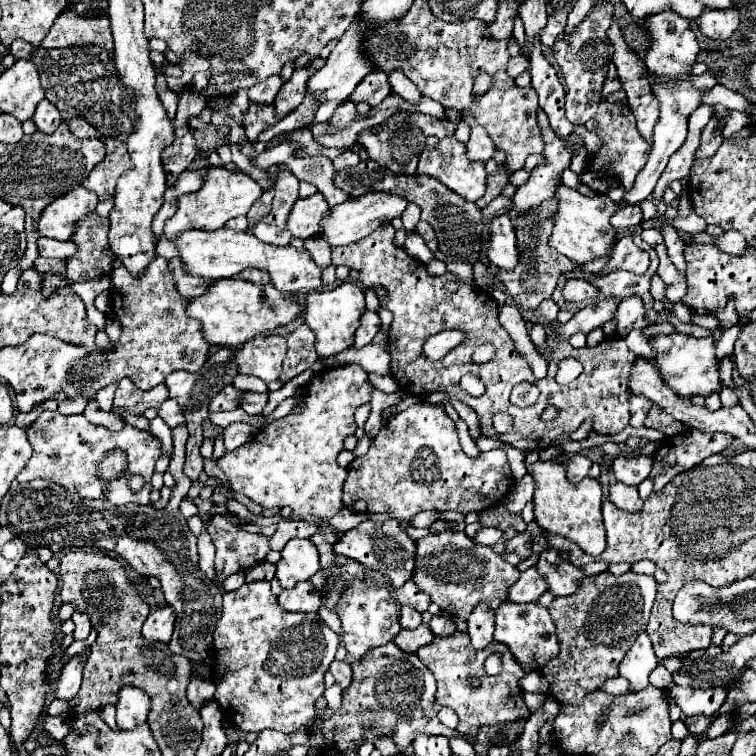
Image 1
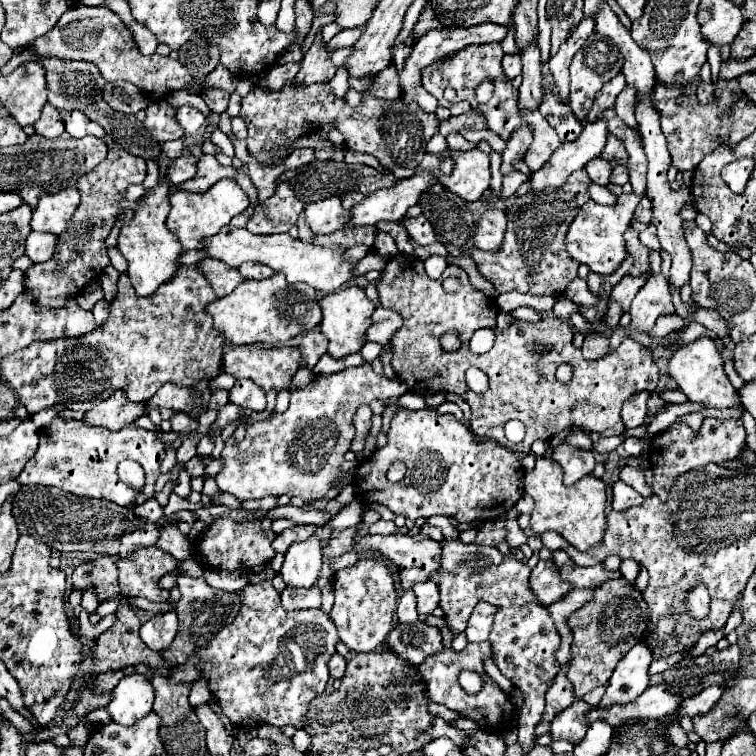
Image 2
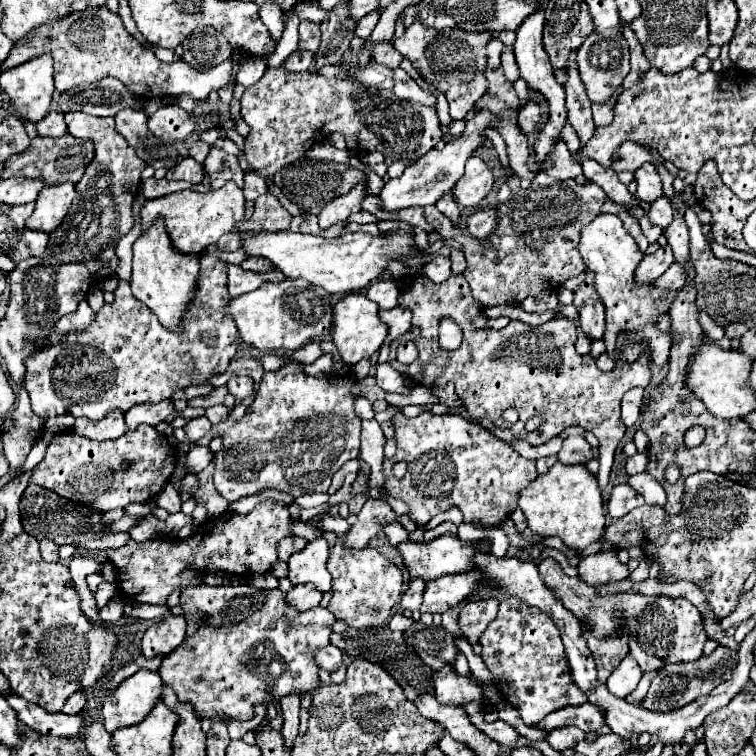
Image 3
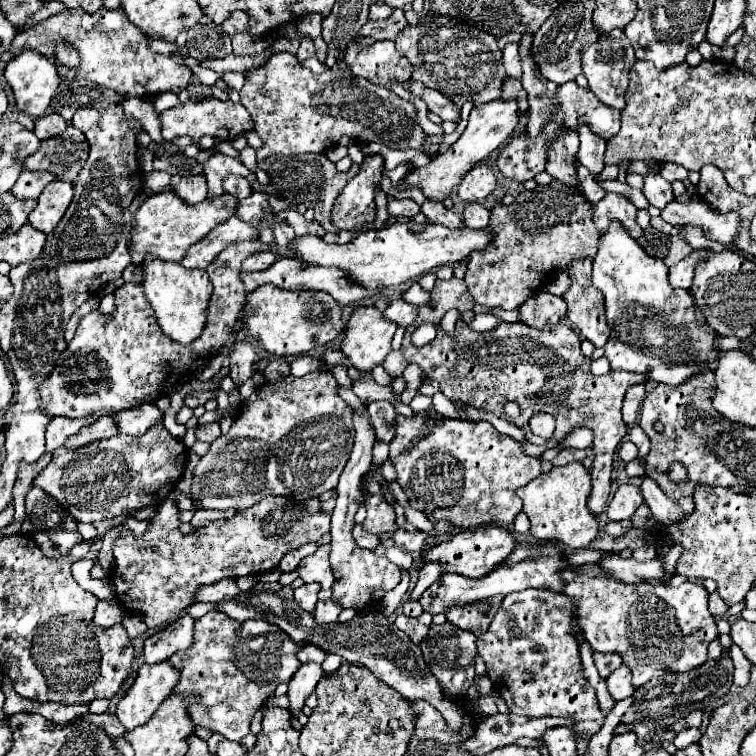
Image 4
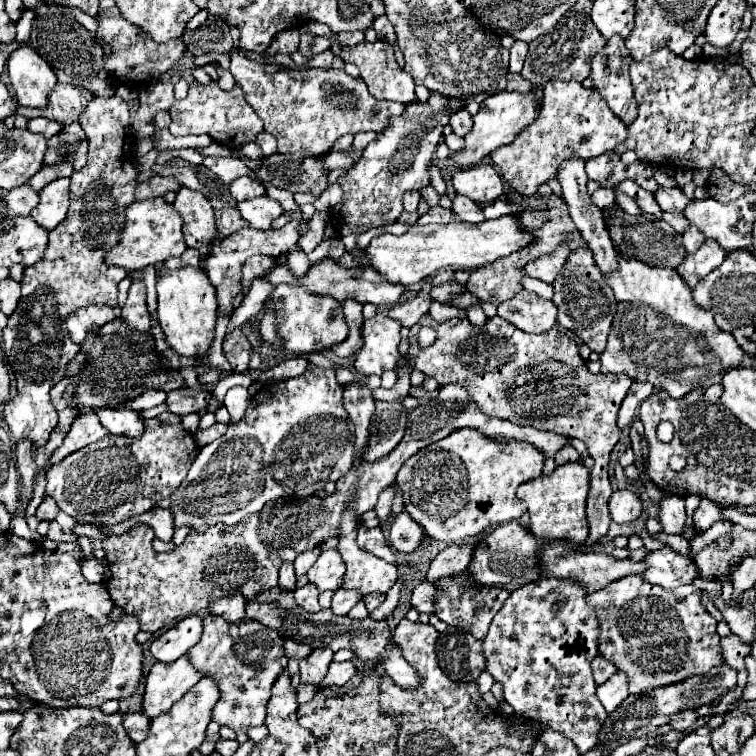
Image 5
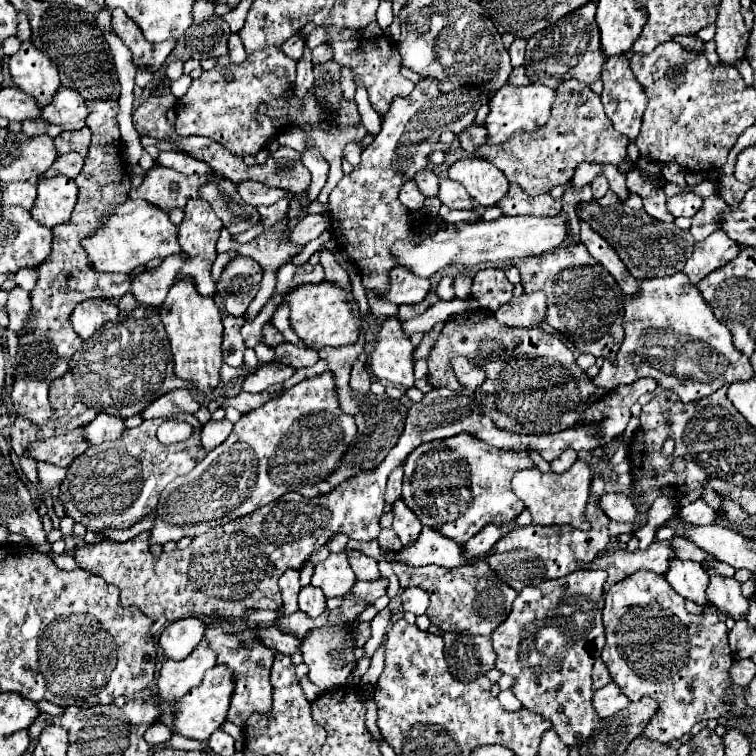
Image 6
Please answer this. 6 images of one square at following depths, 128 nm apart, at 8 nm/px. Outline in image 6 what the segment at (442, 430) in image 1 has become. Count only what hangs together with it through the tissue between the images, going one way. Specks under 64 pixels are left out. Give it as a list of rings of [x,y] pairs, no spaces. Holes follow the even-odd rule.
[[[460,434],[452,436],[448,440],[432,442],[432,444],[422,444],[408,456],[404,462],[404,488],[402,488],[402,500],[404,504],[420,518],[424,526],[434,528],[442,536],[454,540],[456,544],[464,544],[472,536],[476,536],[484,526],[496,524],[496,526],[506,526],[516,516],[524,510],[524,504],[520,498],[510,488],[510,480],[518,470],[534,468],[536,464],[532,462],[528,452],[508,452],[508,450],[498,450],[494,446],[488,446],[480,442],[476,436],[470,434]]]

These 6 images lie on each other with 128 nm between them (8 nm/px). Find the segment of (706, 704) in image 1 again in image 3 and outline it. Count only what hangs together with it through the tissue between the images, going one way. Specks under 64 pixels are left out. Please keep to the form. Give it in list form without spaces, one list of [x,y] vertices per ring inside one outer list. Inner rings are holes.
[[[590,702],[582,706],[568,706],[568,708],[550,712],[540,724],[536,724],[536,728],[550,732],[552,728],[560,728],[568,724],[578,726],[584,732],[592,732],[592,730],[598,730],[602,724],[606,724],[606,712],[600,706]]]

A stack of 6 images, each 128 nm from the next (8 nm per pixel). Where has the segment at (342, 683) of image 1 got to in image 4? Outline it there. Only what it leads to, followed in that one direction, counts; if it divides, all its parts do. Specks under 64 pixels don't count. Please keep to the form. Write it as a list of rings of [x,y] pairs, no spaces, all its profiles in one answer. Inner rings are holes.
[[[306,644],[306,646],[300,650],[300,660],[302,660],[302,662],[316,662],[316,664],[322,664],[322,662],[326,660],[326,656],[328,656],[328,652],[320,650],[320,648],[314,646],[314,644]]]

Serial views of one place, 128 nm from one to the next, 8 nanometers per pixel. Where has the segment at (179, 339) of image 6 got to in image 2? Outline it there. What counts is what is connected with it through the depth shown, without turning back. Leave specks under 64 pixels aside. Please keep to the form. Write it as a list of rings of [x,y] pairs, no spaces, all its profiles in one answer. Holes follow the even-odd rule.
[[[166,176],[158,178],[156,186],[152,186],[140,198],[140,206],[134,210],[132,220],[124,222],[124,226],[120,228],[120,234],[118,234],[116,248],[128,262],[128,276],[130,276],[132,286],[138,296],[150,296],[152,292],[156,292],[158,284],[162,284],[164,280],[170,280],[178,268],[178,256],[182,252],[180,242],[176,240],[176,236],[174,238],[170,236],[170,232],[164,224],[164,220],[170,212],[170,204],[168,204],[170,186],[166,182],[168,182]]]

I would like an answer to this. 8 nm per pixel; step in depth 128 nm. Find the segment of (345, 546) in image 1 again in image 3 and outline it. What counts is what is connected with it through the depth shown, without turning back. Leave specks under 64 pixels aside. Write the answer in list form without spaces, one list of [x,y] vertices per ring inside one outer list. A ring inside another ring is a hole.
[[[444,534],[430,542],[400,542],[398,552],[410,572],[410,580],[436,580],[446,574],[460,574],[472,568],[476,550],[452,534]]]

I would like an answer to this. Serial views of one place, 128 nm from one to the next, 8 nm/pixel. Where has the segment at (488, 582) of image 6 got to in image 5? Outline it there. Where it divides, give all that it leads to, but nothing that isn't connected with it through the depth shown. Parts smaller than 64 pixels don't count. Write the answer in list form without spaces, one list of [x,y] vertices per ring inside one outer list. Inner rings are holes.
[[[360,524],[358,526],[358,546],[362,550],[372,552],[378,558],[384,558],[384,560],[396,564],[396,556],[392,554],[392,548],[386,544],[380,528],[366,528],[364,524]],[[466,572],[460,574],[460,576],[448,578],[448,580],[438,580],[436,586],[438,586],[436,616],[450,626],[456,626],[464,632],[470,632],[474,638],[484,638],[486,636],[494,614],[502,608],[504,600],[510,594],[508,590],[500,590],[500,588],[496,588],[496,592],[492,592],[490,588],[476,584],[470,576],[466,576]]]

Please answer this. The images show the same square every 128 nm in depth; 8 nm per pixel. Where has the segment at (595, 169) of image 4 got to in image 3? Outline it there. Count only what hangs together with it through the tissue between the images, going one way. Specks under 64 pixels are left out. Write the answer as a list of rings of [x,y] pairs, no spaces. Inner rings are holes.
[[[572,50],[568,56],[566,76],[568,76],[568,80],[564,84],[564,92],[566,92],[568,122],[578,132],[580,140],[587,142],[592,137],[596,126],[594,126],[592,114],[590,114],[590,100],[584,96],[584,86],[580,84],[580,76],[578,76],[578,68],[576,68],[576,50]]]

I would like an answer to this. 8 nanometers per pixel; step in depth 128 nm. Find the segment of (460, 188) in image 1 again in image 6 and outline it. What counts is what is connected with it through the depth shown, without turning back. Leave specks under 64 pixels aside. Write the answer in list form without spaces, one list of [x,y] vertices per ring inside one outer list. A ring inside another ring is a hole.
[[[462,158],[448,168],[448,178],[460,182],[466,192],[482,206],[494,206],[506,192],[506,176],[488,160]]]

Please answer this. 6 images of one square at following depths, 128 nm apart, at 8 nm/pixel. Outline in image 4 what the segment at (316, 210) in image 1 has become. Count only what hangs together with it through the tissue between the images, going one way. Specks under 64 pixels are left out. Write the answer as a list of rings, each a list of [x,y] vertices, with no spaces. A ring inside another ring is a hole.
[[[380,154],[366,156],[360,172],[350,180],[332,208],[332,224],[340,230],[354,228],[364,222],[372,222],[376,218],[374,204],[374,188],[380,186],[384,158]]]

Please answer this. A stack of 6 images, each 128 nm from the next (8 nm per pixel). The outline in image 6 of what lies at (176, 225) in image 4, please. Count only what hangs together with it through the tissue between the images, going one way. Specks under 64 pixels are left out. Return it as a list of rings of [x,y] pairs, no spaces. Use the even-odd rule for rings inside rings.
[[[126,200],[116,206],[114,216],[92,236],[84,240],[84,248],[88,252],[90,264],[100,272],[126,272],[144,266],[154,258],[166,258],[170,254],[180,252],[178,244],[178,226],[170,222],[168,214],[146,200]]]

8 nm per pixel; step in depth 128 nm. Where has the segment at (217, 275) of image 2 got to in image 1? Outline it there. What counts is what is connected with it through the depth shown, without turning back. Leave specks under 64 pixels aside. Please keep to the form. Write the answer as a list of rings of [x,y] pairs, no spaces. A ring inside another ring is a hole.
[[[170,258],[168,260],[168,270],[174,276],[176,282],[176,292],[184,298],[192,298],[192,296],[200,296],[200,292],[204,292],[204,288],[208,288],[210,280],[200,280],[198,276],[188,276],[182,268],[180,268],[180,258]]]

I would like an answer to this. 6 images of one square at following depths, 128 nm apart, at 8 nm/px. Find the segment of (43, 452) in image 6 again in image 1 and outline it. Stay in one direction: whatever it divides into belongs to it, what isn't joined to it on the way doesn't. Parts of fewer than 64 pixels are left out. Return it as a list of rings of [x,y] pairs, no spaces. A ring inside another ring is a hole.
[[[122,378],[118,382],[114,406],[136,412],[136,408],[150,408],[150,406],[160,408],[160,404],[166,398],[168,398],[166,384],[158,384],[156,388],[150,388],[150,390],[140,390],[140,388],[136,388],[136,384],[132,384],[132,380]]]

